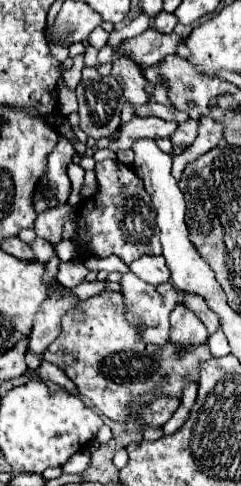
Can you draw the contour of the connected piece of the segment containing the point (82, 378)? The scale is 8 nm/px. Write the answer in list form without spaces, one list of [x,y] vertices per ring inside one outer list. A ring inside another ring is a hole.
[[[103,291],[89,297],[83,313],[83,323],[71,323],[71,315],[63,317],[61,335],[49,345],[43,359],[63,369],[77,385],[79,393],[113,421],[123,421],[125,405],[129,405],[131,399],[137,399],[137,395],[151,391],[163,379],[167,379],[167,383],[163,383],[163,393],[181,397],[181,389],[187,383],[197,383],[199,363],[211,359],[207,345],[179,359],[179,355],[171,351],[171,343],[167,343],[167,347],[153,347],[135,339],[135,331],[131,331],[131,325],[123,315],[123,297],[119,293]]]

